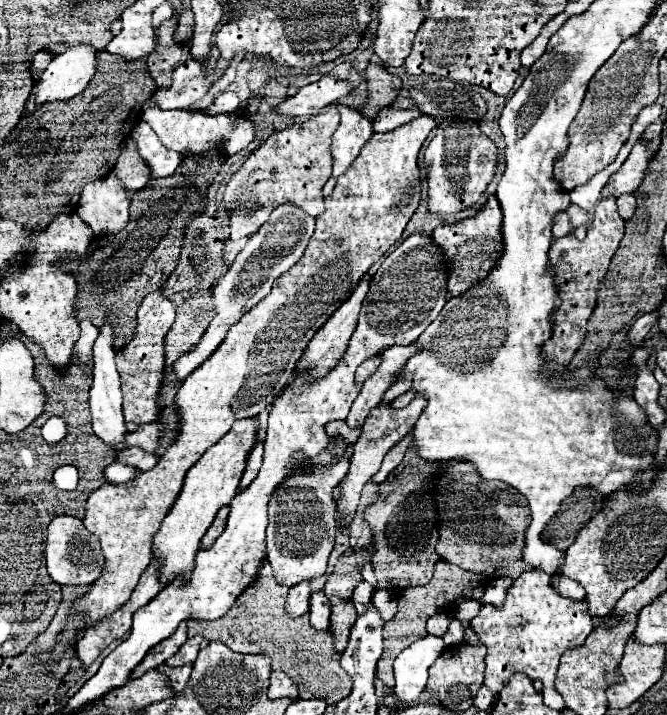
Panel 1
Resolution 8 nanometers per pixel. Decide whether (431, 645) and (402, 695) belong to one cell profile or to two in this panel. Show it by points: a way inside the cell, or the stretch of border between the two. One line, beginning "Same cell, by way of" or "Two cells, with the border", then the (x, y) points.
Same cell, by way of (405, 668)

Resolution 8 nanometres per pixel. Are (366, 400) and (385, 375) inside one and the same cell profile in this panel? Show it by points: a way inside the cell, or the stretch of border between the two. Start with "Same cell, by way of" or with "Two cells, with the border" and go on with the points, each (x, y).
Same cell, by way of (372, 384)

